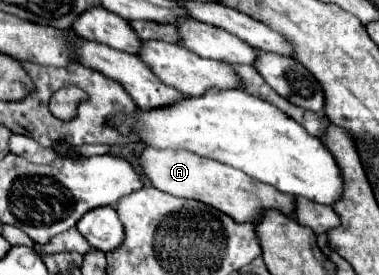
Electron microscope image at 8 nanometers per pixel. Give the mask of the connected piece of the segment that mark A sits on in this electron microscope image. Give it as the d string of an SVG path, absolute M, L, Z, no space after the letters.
M145 148L139 156L139 166L155 188L179 198L193 198L205 202L229 214L235 222L255 222L259 212L267 208L277 208L283 214L293 212L293 198L289 194L281 194L279 190L273 190L273 186L257 182L237 168L225 166L211 158L195 156L191 152Z

